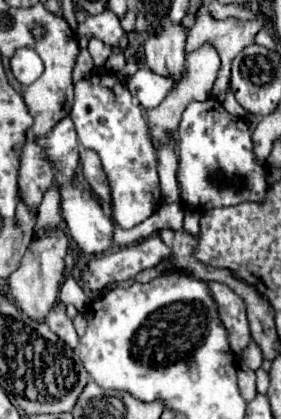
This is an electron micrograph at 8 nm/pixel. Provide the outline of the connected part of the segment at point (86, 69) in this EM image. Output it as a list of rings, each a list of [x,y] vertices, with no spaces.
[[[80,50],[80,56],[76,60],[76,68],[74,68],[74,82],[90,76],[94,70],[94,62],[92,62],[92,56],[88,54],[88,50]]]

